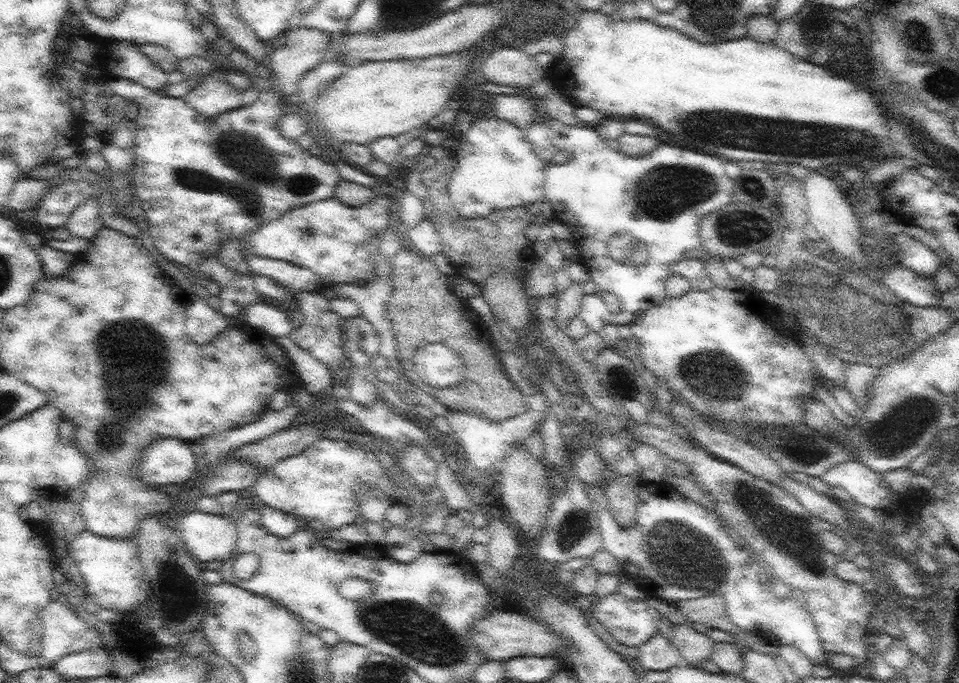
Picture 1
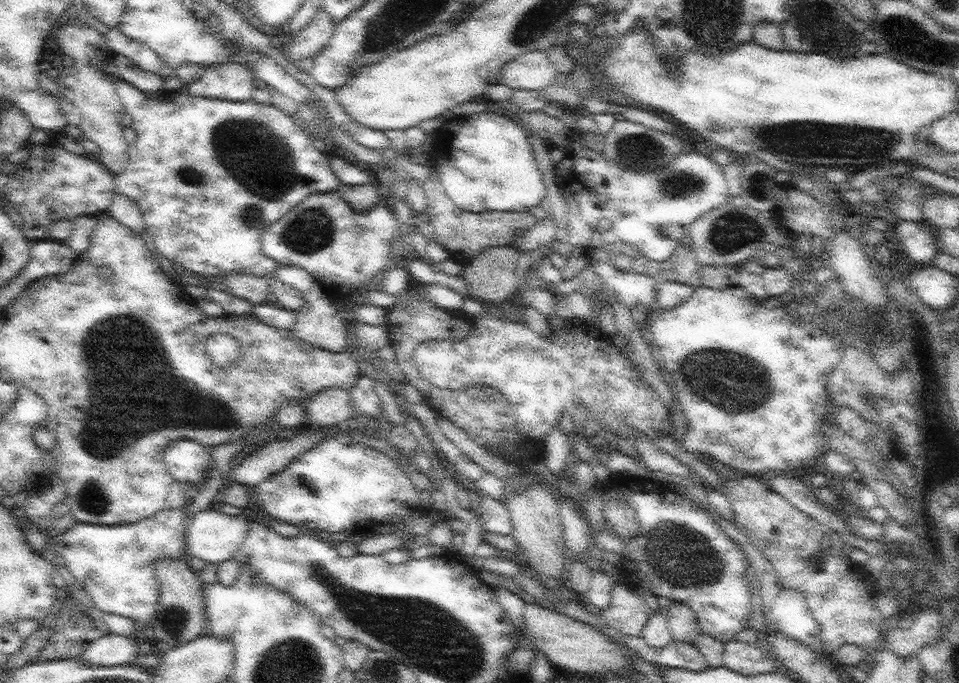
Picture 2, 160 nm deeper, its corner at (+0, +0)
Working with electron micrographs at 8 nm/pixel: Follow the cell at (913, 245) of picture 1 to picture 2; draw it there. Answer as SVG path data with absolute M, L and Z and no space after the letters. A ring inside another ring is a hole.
M926 220L920 222L919 225L904 221L899 224L897 231L903 243L905 256L916 260L919 267L932 264L941 244L934 224Z

